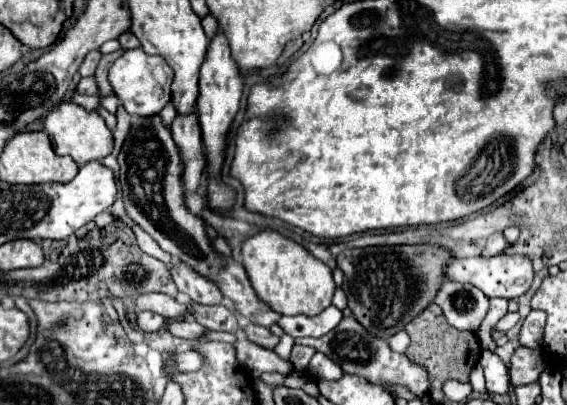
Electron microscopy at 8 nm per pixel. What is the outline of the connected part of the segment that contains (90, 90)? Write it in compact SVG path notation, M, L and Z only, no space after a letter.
M91 76L91 78L81 78L81 82L77 84L77 90L79 90L81 94L91 94L91 96L99 94L99 88L97 88L97 82L95 82L93 76Z

